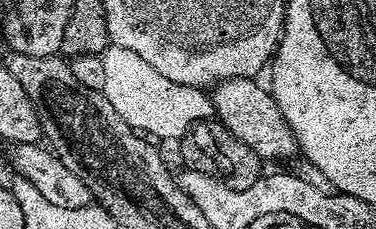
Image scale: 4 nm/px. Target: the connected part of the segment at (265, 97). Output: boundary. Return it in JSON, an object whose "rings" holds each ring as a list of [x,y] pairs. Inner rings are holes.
{"rings":[[[244,76],[222,80],[216,85],[211,92],[216,119],[229,128],[231,135],[249,146],[262,161],[285,160],[293,155],[296,157],[299,149],[291,126],[287,126],[272,91],[265,89],[264,92],[257,82],[256,79]]]}

